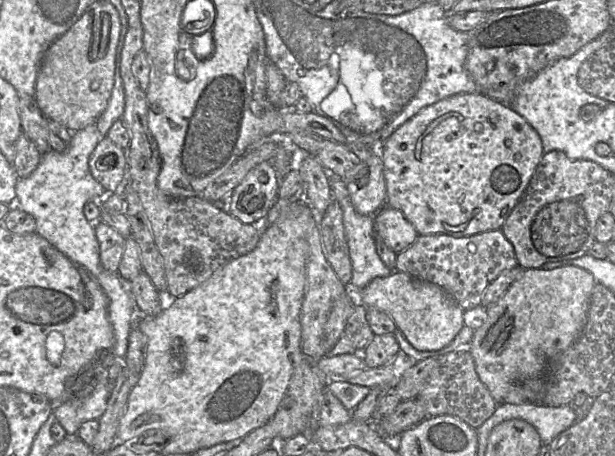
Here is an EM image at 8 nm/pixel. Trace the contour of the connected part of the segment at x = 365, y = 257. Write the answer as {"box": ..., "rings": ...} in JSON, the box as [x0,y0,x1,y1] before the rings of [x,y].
{"box":[330,177,393,290],"rings":[[[331,177],[330,189],[332,200],[339,202],[343,212],[343,226],[352,266],[350,287],[353,290],[361,290],[373,279],[389,276],[393,270],[389,269],[377,254],[373,229],[374,215],[363,215],[355,210],[346,183],[340,177]]]}

